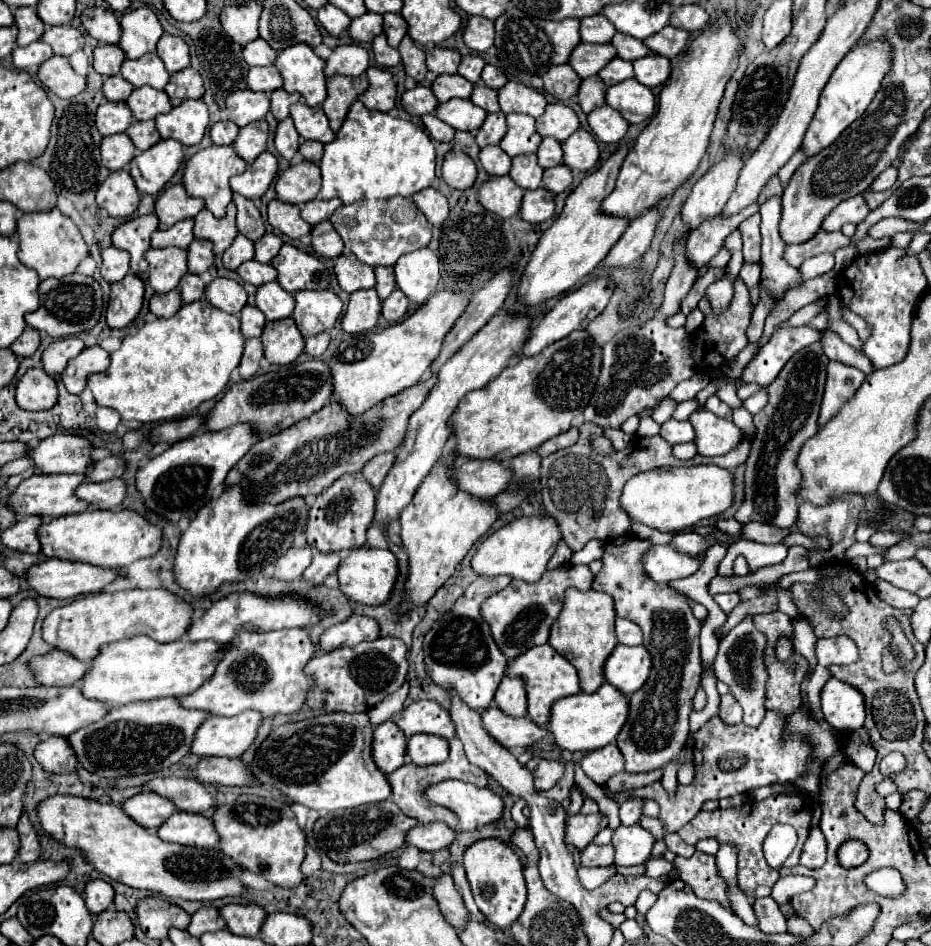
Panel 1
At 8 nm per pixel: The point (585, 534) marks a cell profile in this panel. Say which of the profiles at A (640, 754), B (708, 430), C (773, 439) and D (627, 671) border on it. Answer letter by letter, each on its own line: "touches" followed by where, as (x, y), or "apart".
A: touches (617, 536)
B: touches (722, 453)
C: touches (748, 451)
D: apart

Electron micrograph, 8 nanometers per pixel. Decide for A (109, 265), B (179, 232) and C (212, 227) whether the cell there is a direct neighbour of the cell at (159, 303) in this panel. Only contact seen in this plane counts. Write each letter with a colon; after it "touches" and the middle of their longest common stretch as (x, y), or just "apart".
A: apart
B: apart
C: apart

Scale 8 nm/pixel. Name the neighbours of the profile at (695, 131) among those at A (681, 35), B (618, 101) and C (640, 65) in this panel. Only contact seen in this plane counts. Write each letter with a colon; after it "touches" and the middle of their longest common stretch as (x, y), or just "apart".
A: touches (685, 50)
B: touches (655, 110)
C: touches (668, 77)

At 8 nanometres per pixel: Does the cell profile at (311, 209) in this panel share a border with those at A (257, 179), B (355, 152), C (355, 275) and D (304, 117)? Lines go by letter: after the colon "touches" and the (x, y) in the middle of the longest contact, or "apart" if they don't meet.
A: apart
B: touches (331, 199)
C: apart
D: apart

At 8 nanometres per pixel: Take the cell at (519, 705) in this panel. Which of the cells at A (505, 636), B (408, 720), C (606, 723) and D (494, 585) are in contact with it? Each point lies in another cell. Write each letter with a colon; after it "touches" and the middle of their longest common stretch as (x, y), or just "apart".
A: apart
B: apart
C: apart
D: touches (497, 686)

